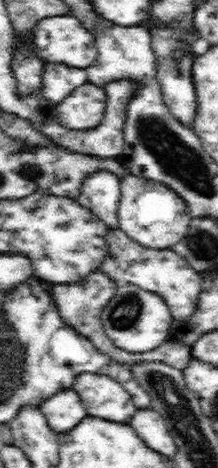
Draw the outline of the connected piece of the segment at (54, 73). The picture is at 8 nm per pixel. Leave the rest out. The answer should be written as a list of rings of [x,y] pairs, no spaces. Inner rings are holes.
[[[52,62],[46,63],[42,77],[43,95],[57,104],[78,86],[88,82],[88,74],[84,68]]]

